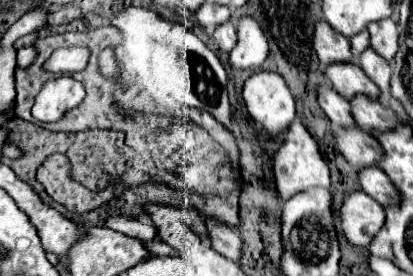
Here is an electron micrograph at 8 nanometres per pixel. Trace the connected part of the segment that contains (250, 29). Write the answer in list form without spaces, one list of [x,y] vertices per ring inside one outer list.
[[[240,17],[238,43],[230,51],[232,69],[260,69],[268,57],[268,41],[252,17]]]

